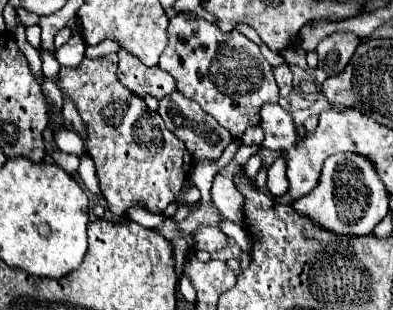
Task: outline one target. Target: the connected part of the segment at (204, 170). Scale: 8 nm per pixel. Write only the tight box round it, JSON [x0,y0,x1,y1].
[190,143,239,207]

